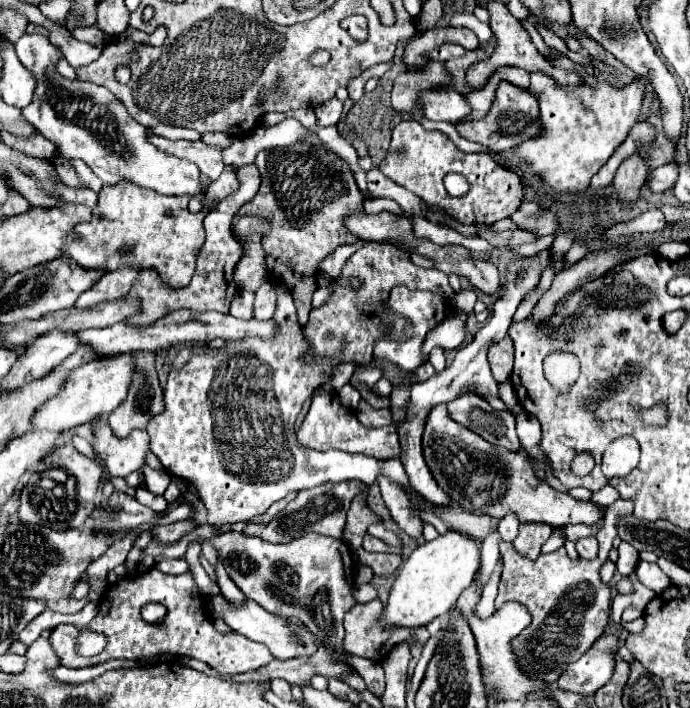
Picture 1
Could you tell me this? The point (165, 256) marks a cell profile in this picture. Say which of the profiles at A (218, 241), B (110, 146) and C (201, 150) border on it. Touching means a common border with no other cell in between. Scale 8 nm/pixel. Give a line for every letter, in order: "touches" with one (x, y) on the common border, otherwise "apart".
A: touches (204, 240)
B: touches (147, 188)
C: touches (219, 175)

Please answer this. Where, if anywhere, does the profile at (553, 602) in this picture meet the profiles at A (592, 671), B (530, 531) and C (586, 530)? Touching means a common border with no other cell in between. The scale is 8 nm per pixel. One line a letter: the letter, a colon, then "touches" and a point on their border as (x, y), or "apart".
A: touches (581, 655)
B: touches (524, 555)
C: touches (602, 526)

